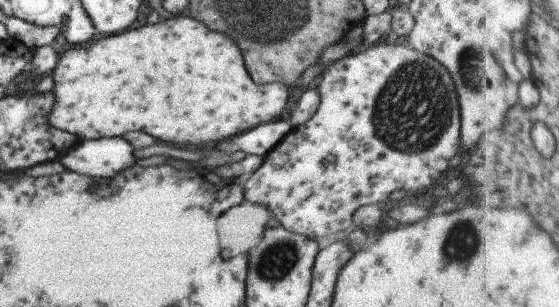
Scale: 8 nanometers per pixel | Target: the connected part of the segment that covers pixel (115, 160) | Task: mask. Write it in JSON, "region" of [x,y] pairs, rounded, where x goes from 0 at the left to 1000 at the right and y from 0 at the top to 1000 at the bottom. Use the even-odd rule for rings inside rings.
{"region":[[[220,450],[147,453],[106,528],[127,560],[199,583],[242,537],[238,489]]]}

